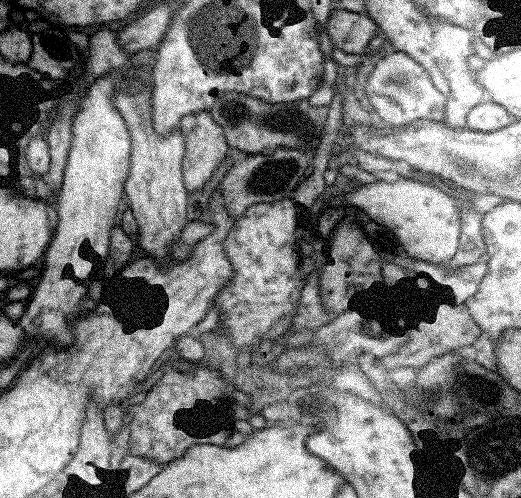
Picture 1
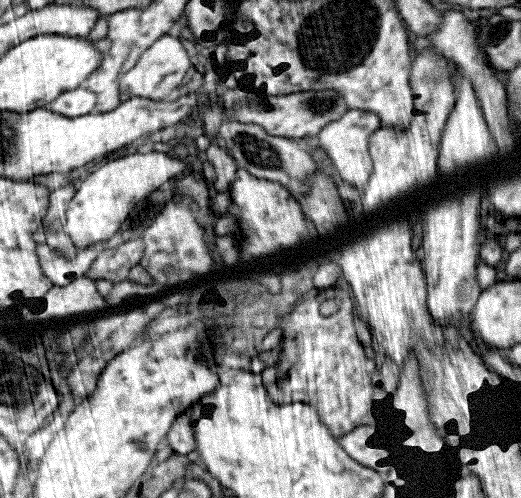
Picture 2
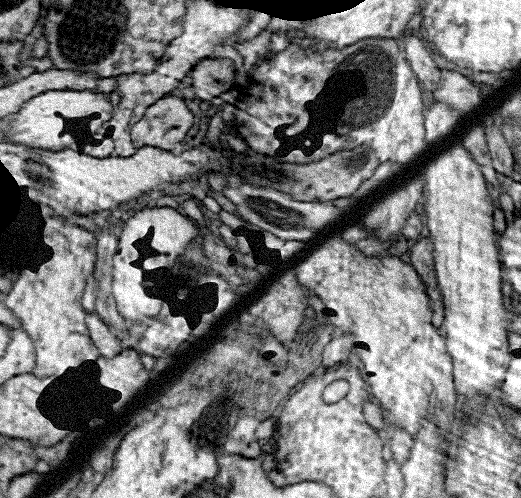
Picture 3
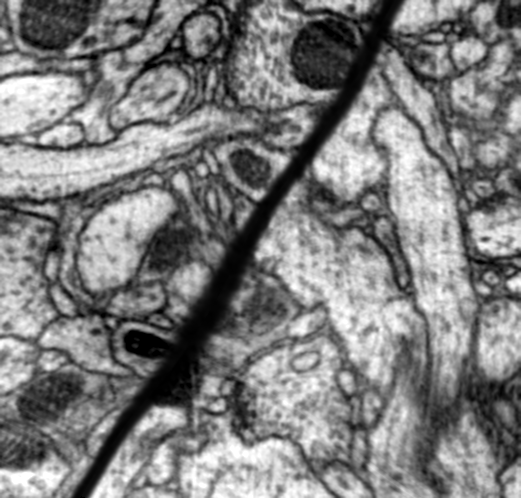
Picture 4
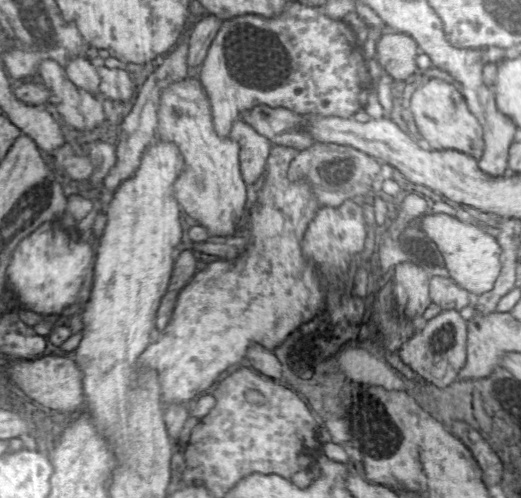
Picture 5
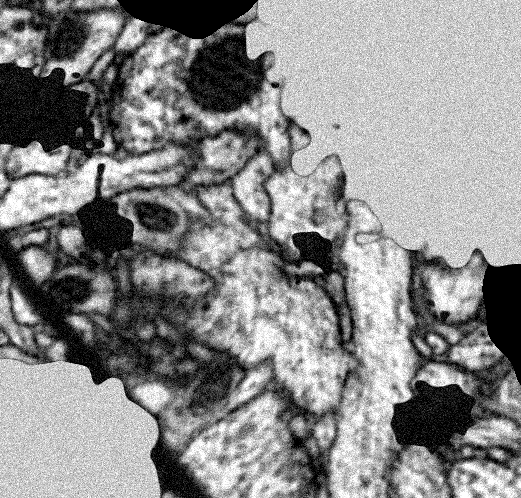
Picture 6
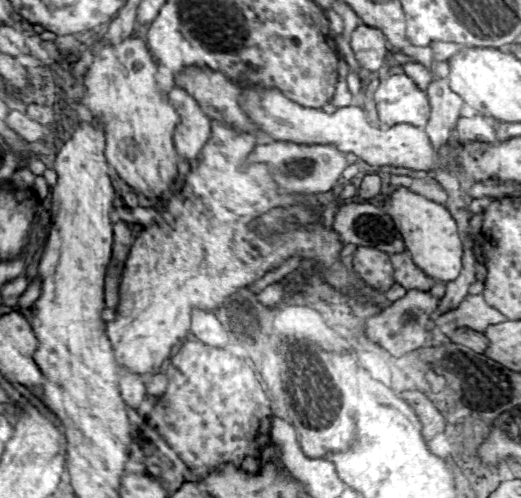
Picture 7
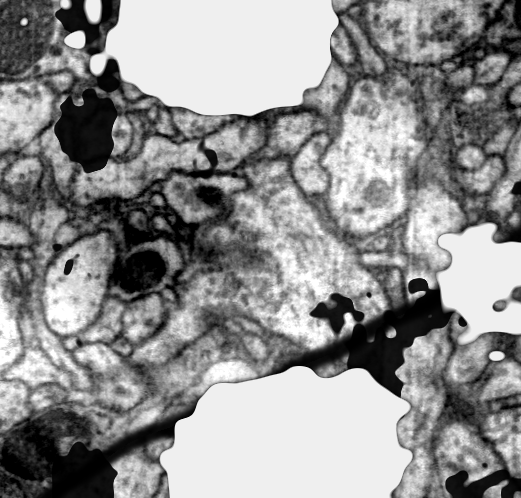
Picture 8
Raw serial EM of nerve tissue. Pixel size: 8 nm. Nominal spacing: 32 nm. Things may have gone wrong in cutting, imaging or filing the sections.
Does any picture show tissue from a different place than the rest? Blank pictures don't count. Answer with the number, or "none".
none

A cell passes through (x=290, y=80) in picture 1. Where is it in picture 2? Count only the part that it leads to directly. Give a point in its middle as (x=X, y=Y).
(x=343, y=42)

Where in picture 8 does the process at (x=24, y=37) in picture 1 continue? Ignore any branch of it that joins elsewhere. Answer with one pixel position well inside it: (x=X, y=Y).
(x=487, y=71)

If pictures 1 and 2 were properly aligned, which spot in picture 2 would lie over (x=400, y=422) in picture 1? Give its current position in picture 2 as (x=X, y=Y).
(x=116, y=360)

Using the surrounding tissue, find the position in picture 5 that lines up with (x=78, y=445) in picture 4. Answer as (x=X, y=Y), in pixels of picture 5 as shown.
(x=509, y=472)

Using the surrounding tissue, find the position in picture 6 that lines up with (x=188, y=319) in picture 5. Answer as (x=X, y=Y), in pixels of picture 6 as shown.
(x=326, y=332)

